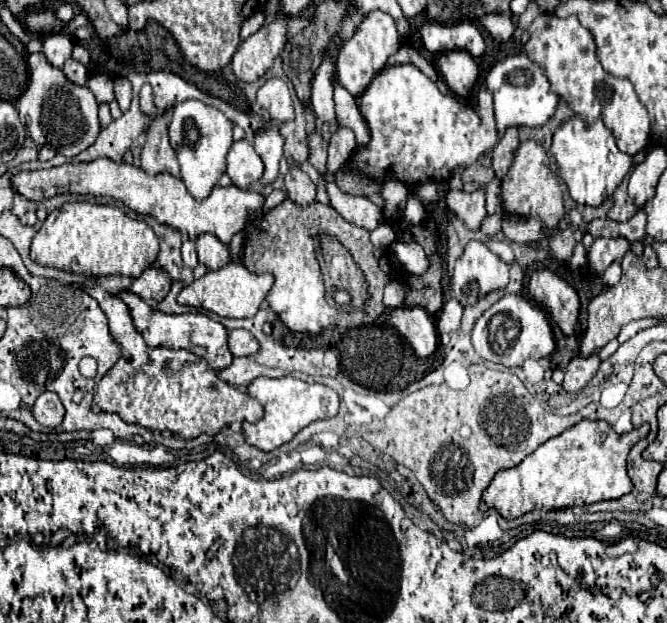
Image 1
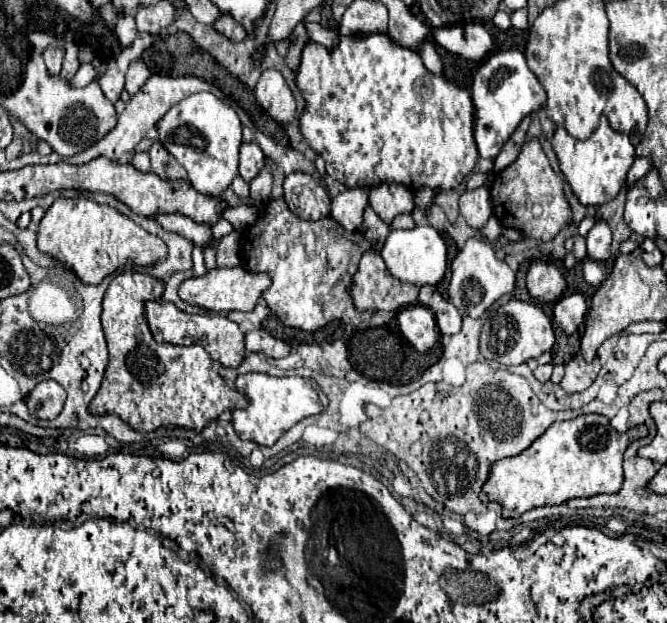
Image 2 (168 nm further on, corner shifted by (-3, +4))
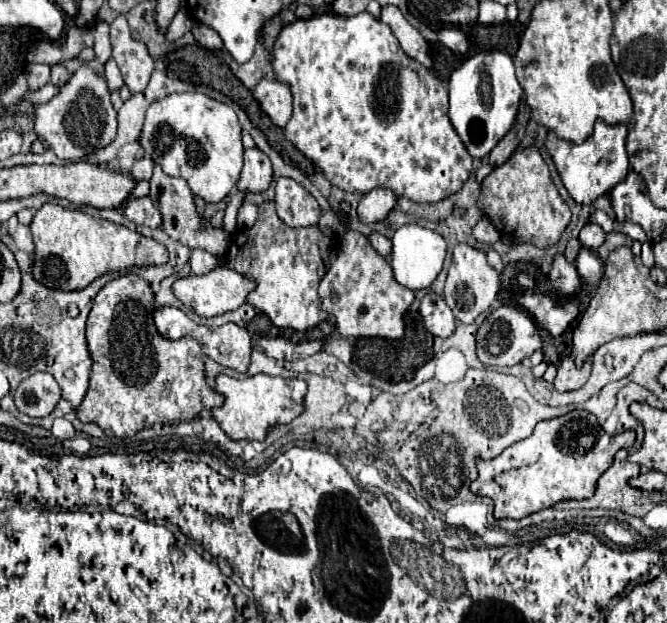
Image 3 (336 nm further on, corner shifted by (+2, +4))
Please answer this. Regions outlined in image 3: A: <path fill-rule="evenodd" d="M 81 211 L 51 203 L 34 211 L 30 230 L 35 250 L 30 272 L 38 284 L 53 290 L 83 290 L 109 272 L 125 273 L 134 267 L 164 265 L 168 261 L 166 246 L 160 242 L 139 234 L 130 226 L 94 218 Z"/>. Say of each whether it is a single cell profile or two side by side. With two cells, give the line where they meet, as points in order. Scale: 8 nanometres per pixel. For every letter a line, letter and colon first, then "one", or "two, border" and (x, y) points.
A: one

